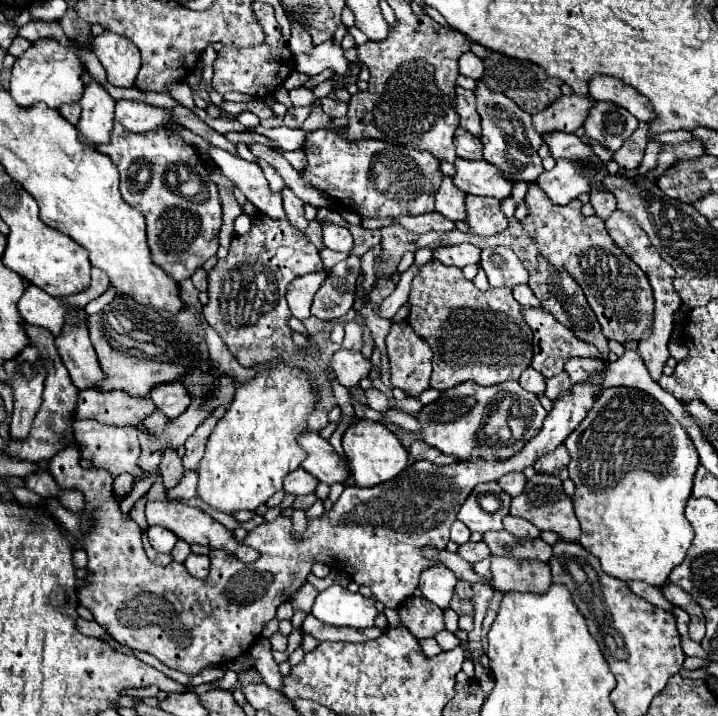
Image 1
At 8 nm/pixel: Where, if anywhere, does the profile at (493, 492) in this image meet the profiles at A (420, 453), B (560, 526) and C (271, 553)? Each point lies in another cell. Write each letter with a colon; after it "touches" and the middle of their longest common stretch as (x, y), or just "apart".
A: apart
B: touches (509, 505)
C: touches (471, 493)

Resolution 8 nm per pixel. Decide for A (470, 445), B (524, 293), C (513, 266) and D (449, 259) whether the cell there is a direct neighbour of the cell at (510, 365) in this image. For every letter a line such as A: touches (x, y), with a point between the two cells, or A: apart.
A: touches (480, 385)
B: touches (515, 299)
C: touches (499, 287)
D: touches (445, 265)

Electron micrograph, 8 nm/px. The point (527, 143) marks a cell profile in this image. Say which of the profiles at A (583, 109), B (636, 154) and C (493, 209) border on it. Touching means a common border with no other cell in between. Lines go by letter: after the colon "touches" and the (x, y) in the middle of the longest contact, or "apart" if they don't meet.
A: touches (534, 127)
B: apart
C: apart

